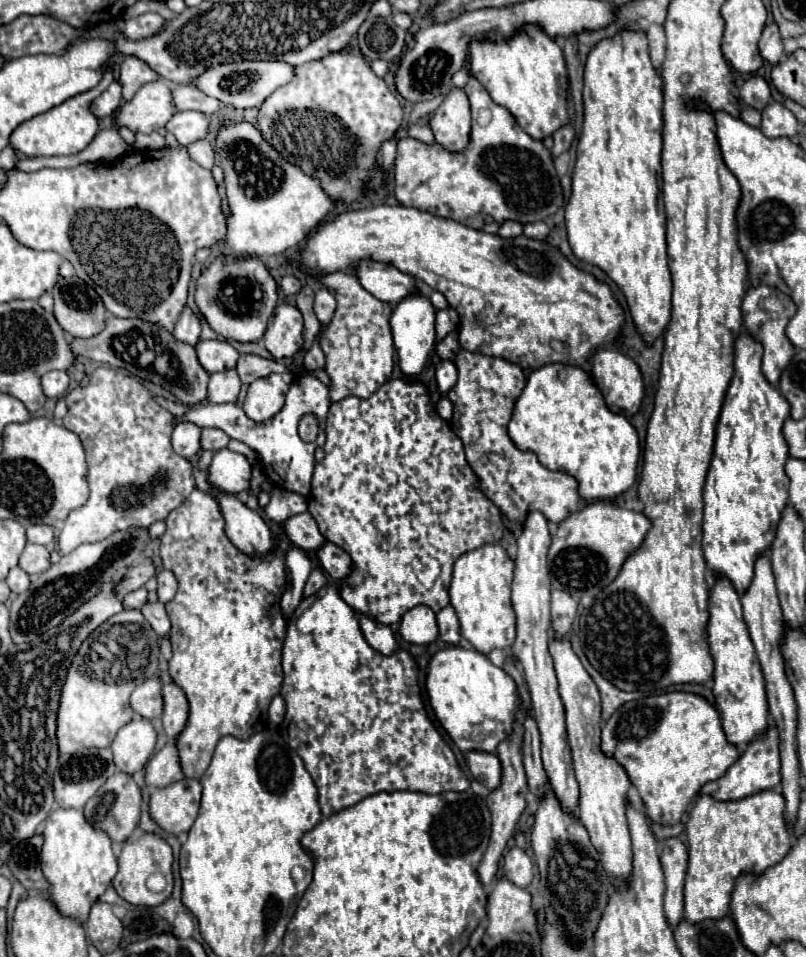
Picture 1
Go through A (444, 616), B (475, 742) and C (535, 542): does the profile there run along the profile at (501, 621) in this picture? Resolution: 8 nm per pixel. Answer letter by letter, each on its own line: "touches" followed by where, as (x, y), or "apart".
A: touches (458, 620)
B: touches (478, 651)
C: touches (512, 604)

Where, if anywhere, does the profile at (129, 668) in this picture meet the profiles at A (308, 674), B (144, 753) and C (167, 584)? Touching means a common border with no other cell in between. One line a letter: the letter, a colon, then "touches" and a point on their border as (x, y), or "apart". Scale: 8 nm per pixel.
A: apart
B: touches (120, 728)
C: apart

